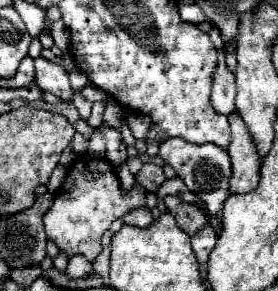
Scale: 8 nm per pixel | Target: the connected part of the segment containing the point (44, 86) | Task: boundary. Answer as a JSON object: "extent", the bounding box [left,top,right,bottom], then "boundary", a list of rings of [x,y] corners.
{"extent":[35,56,73,102],"boundary":[[[41,56],[35,58],[35,84],[43,92],[51,92],[65,102],[69,102],[73,96],[73,88],[69,84],[67,70],[55,62],[41,58]]]}

